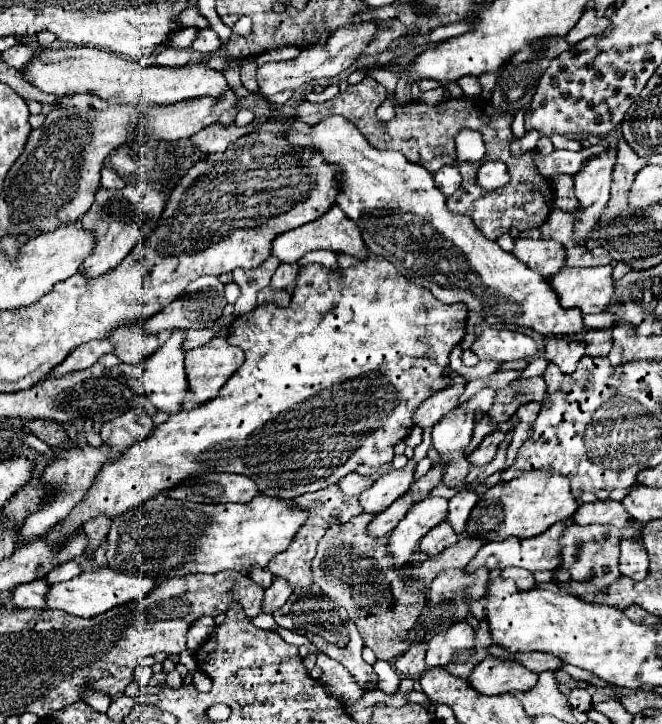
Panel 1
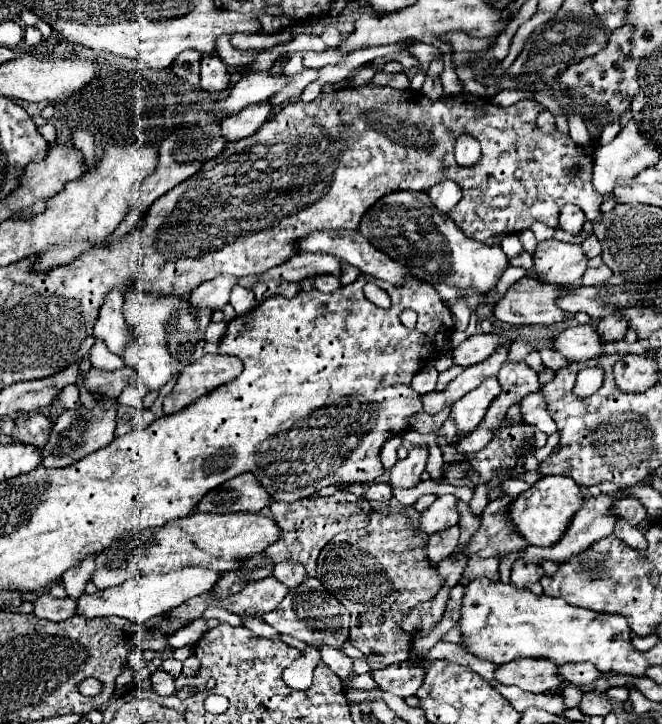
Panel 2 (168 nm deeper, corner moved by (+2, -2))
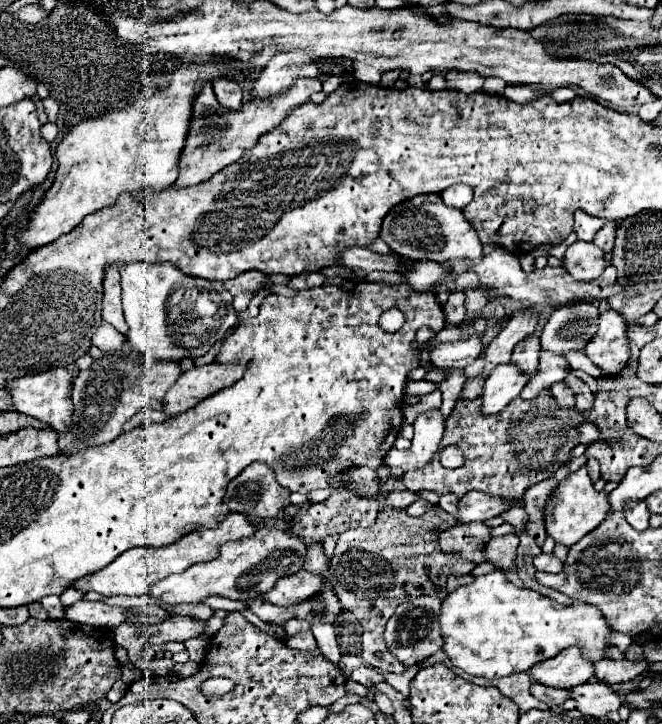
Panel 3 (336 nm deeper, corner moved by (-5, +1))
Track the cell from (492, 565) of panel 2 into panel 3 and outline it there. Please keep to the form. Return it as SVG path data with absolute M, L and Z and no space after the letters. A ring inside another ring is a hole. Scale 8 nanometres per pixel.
M505 534L493 538L485 546L485 556L487 560L499 568L499 570L515 570L515 558L517 558L517 546L519 546L519 536L517 534Z

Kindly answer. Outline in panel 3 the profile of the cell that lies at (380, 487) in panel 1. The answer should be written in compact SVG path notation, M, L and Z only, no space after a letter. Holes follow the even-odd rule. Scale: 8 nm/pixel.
M427 410L419 414L413 428L413 446L409 450L389 450L385 456L387 466L399 466L403 470L425 466L439 448L445 428L445 416L441 414L441 410Z

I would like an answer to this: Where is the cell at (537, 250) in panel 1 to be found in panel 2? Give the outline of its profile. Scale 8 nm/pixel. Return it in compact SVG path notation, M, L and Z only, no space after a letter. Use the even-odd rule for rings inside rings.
M548 239L540 241L534 251L534 273L542 283L568 285L576 283L586 271L586 255L578 245Z

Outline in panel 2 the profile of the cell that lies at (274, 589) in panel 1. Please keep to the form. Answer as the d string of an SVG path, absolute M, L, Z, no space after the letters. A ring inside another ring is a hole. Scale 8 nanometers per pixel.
M286 561L284 565L274 565L272 577L276 577L288 589L294 589L304 581L304 569L300 569L300 565L294 561Z

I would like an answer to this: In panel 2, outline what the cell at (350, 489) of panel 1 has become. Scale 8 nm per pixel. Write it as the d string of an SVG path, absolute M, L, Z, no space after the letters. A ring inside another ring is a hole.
M370 483L364 493L366 501L388 501L390 497L392 497L392 489L386 483Z

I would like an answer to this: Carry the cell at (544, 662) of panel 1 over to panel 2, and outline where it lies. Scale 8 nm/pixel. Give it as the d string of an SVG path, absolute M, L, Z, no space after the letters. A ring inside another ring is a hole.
M566 663L558 667L558 677L580 687L580 685L588 685L596 681L600 677L600 671L594 669L592 663Z

